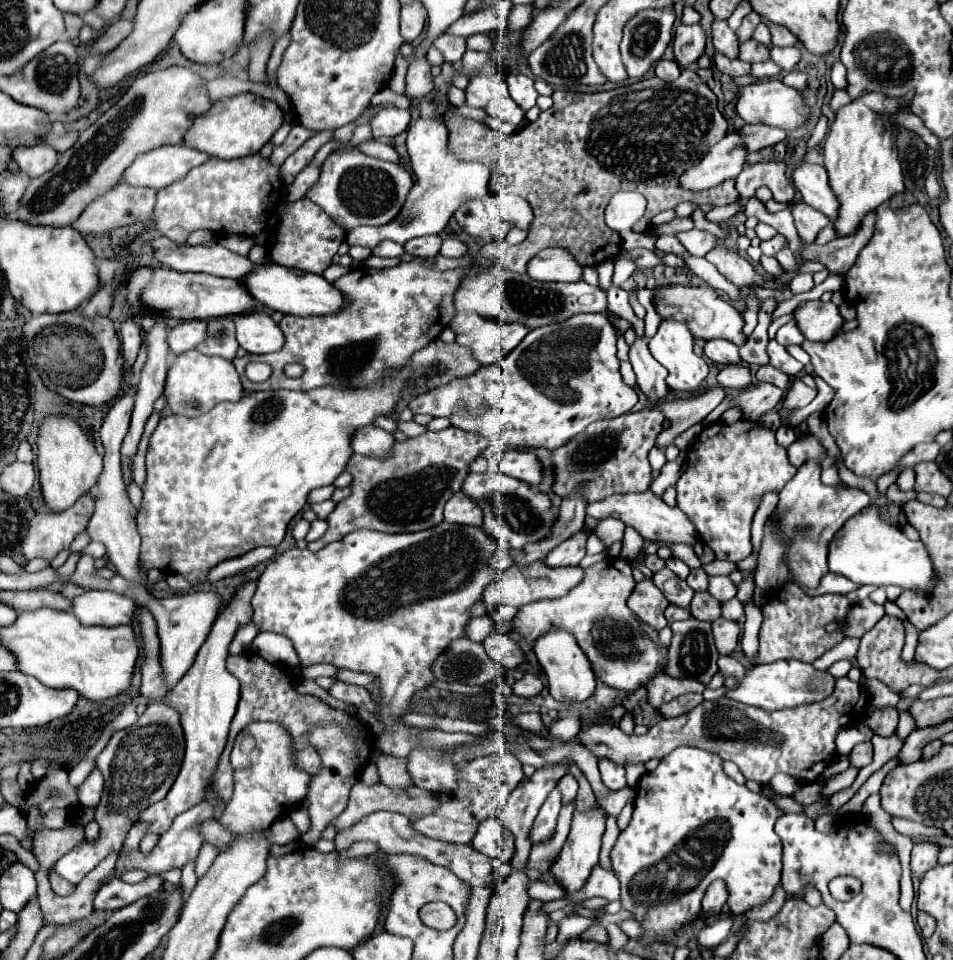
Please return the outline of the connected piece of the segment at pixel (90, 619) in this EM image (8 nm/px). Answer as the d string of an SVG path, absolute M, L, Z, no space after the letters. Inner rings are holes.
M86 590L72 598L72 612L86 626L116 626L134 620L136 604L128 596L112 590Z

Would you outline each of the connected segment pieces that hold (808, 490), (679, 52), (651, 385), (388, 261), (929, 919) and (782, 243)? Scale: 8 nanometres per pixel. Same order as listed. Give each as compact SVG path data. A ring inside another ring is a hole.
M804 462L796 476L780 490L780 502L776 506L776 528L788 536L788 566L790 574L814 588L818 586L820 578L828 572L826 556L828 556L828 542L832 536L842 528L842 524L866 508L870 504L870 496L862 488L846 488L846 490L830 490L830 486L822 486L818 462Z
M680 24L674 34L674 58L680 66L694 64L706 46L706 34L698 24Z
M636 340L634 346L630 348L630 364L636 372L636 384L638 388L646 394L648 402L642 410L652 410L658 406L658 402L664 402L666 396L670 394L670 388L666 384L666 368L658 364L650 350L648 350L648 340Z
M370 256L364 260L364 266L368 268L390 268L390 266L398 266L402 260L398 258L378 258L378 256Z
M919 912L917 917L917 925L921 929L921 935L923 938L929 938L936 927L935 919L927 913Z
M776 234L772 240L760 244L760 248L762 248L762 252L764 252L766 256L776 256L776 252L784 250L786 246L788 246L788 242L786 242L786 238L782 238L782 234Z

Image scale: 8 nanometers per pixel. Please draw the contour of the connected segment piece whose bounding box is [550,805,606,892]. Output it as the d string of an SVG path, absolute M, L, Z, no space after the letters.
M600 806L590 809L586 814L574 812L572 818L572 828L568 834L568 840L562 848L562 852L558 854L556 862L552 864L552 874L556 878L556 882L566 890L566 892L578 892L586 886L592 870L598 866L598 854L602 845L602 836L606 828L605 810Z

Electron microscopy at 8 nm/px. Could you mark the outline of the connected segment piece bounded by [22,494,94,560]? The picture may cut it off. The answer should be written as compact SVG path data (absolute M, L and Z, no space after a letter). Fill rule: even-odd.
M90 494L82 496L72 508L64 512L38 512L30 522L22 552L28 560L46 558L52 560L60 550L70 548L78 532L88 526L94 512L94 500Z

